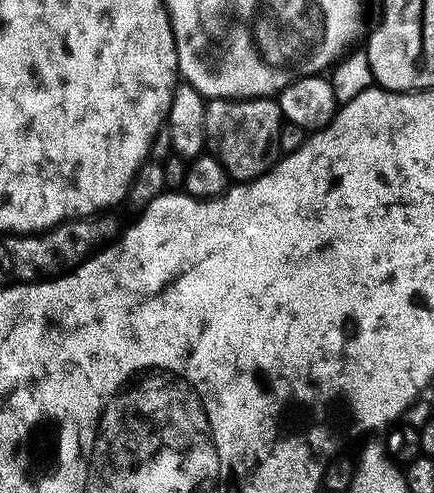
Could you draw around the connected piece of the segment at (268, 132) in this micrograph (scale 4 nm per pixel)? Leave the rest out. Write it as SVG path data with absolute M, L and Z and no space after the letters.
M209 99L206 103L204 143L207 151L220 159L233 181L257 180L259 176L269 172L278 159L278 134L281 123L280 106L275 99Z

